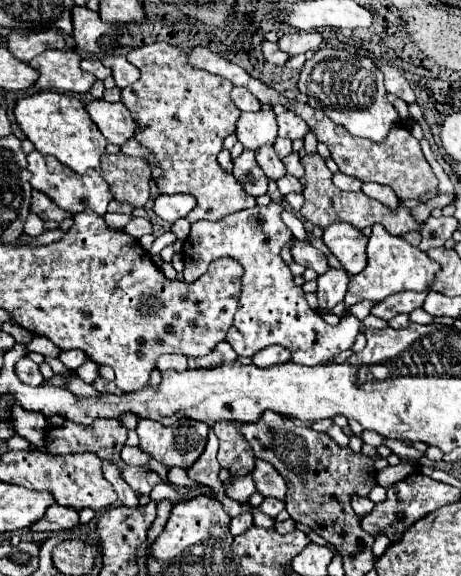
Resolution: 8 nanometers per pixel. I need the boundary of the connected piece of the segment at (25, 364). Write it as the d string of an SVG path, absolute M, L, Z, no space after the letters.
M22 357L18 363L16 363L16 375L22 383L30 383L30 385L42 385L44 377L38 369L38 363L34 363L32 359L28 357Z

